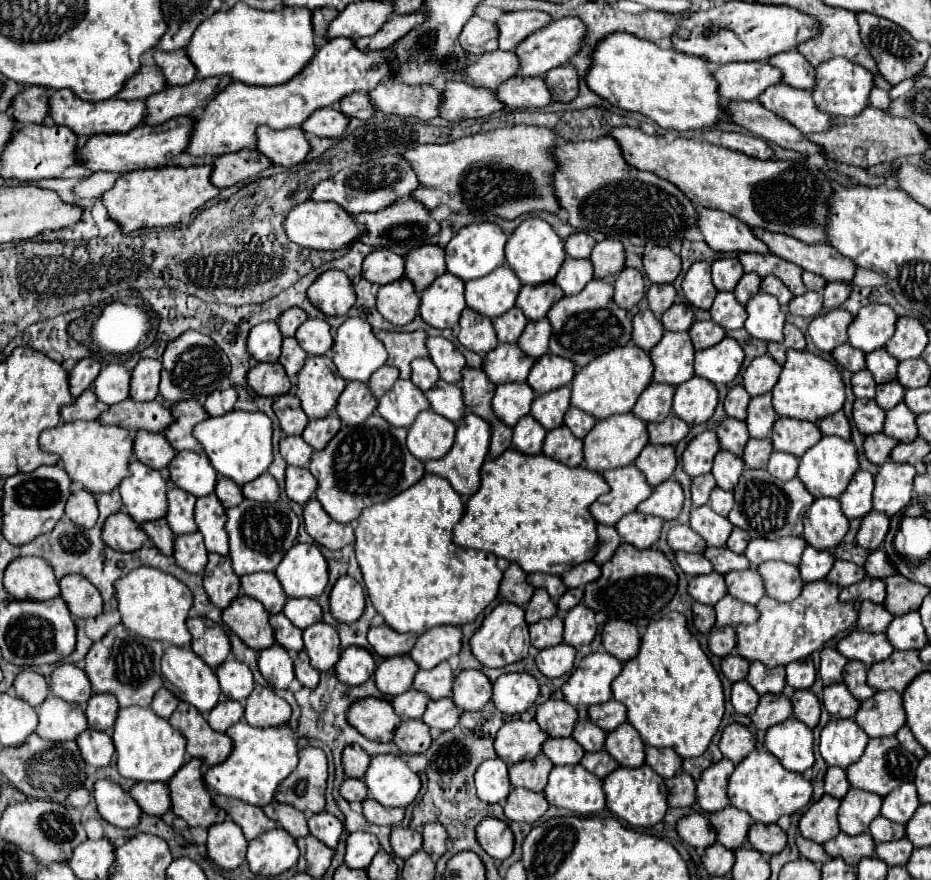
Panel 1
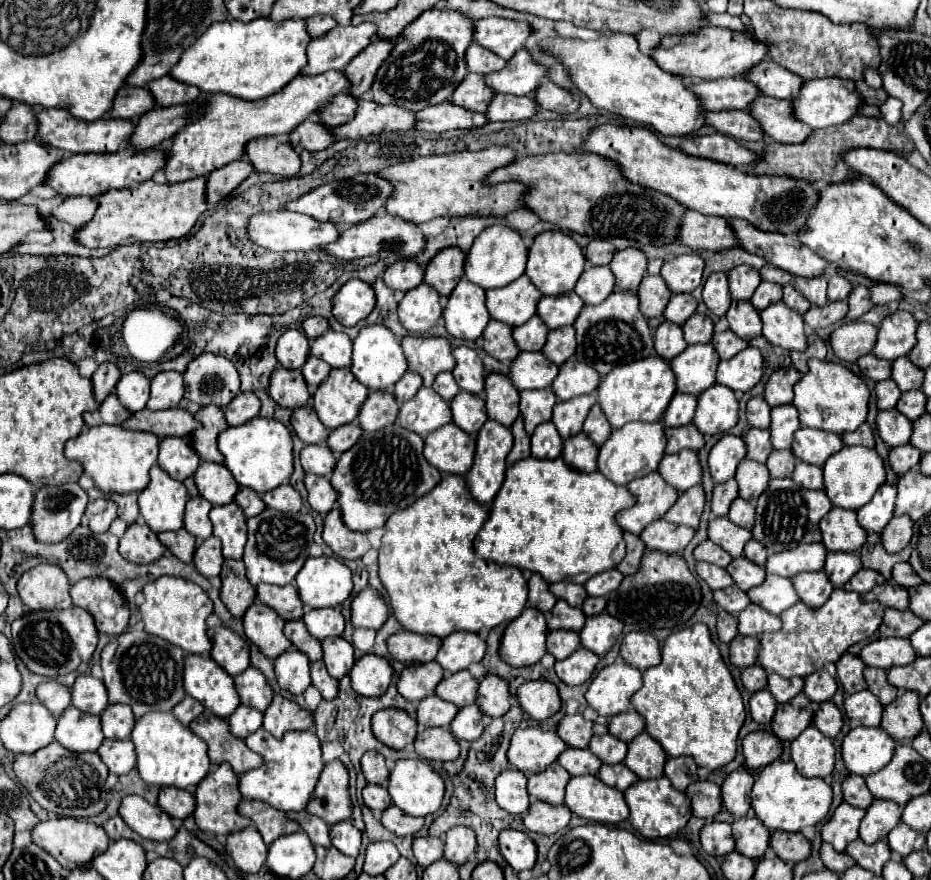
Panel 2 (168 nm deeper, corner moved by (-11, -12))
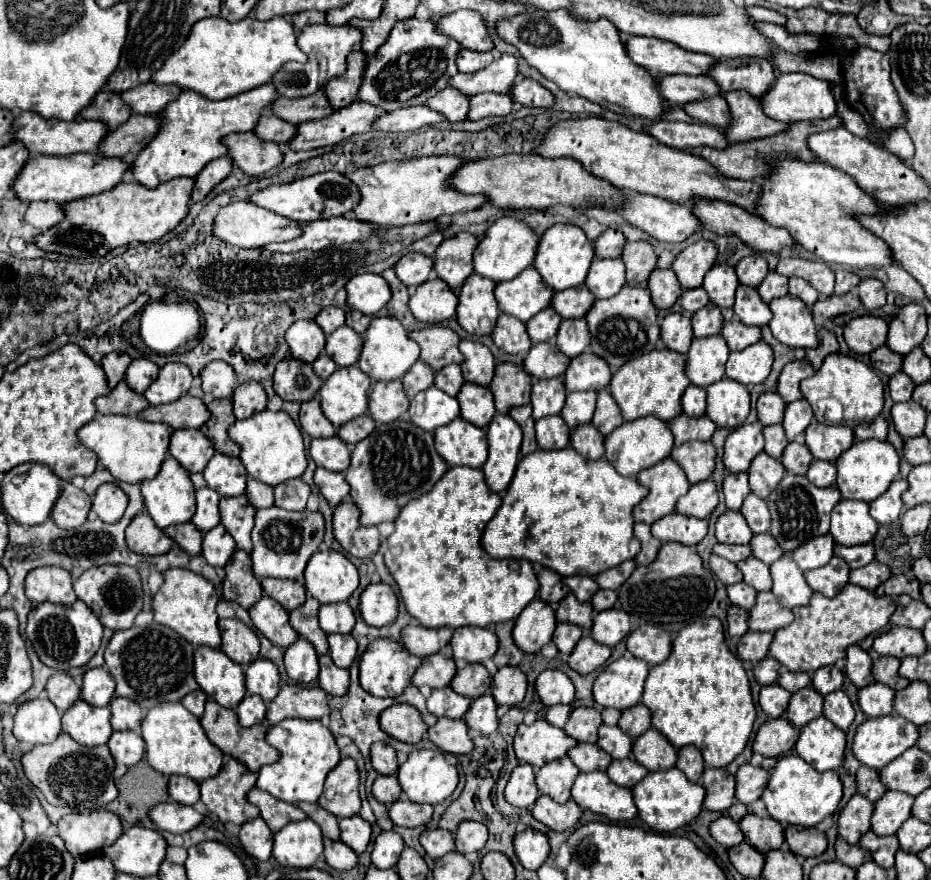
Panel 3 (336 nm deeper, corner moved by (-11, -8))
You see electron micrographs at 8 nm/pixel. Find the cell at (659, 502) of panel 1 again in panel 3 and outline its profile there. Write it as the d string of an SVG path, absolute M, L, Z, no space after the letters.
M706 479L702 483L690 485L688 493L682 495L676 503L676 511L682 515L708 519L712 509L718 505L718 493L712 479Z

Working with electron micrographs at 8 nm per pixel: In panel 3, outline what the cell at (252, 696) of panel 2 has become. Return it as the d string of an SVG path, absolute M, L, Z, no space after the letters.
M268 659L252 661L246 671L246 689L250 695L260 695L266 703L270 703L280 689L280 673L276 665Z

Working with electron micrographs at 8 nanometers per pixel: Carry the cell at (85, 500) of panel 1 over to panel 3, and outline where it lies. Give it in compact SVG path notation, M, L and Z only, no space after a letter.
M104 483L98 487L94 501L92 501L92 511L104 521L104 523L116 523L126 511L126 493L114 485L114 483Z

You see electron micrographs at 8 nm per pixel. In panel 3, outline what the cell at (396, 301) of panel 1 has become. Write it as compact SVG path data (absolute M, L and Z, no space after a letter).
M440 279L422 283L408 301L408 309L422 323L440 323L454 317L458 305L456 293Z

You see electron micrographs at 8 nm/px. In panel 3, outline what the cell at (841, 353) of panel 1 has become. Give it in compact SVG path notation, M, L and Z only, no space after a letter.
M878 347L870 353L870 363L884 375L894 375L902 369L902 355L892 353L886 347Z

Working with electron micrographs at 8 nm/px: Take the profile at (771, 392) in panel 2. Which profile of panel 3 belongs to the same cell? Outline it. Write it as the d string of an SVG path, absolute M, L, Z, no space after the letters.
M802 359L802 361L792 361L788 365L784 365L780 377L778 377L778 395L786 401L786 403L792 403L792 401L798 401L802 399L802 393L798 389L800 381L806 379L806 377L812 377L814 375L814 369L812 365Z

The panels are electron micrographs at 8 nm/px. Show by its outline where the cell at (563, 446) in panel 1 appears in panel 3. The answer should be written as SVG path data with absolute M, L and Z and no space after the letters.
M590 423L572 429L570 447L584 459L600 459L604 455L604 435Z

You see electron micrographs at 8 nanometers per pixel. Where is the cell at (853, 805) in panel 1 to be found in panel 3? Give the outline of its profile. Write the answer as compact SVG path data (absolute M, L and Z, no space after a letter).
M886 791L882 799L876 801L872 813L872 831L880 837L894 835L898 827L910 817L910 807L914 799L900 791Z

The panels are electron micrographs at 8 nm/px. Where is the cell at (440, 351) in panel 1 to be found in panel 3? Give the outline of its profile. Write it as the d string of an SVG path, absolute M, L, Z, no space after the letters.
M460 341L458 347L464 355L464 363L462 363L464 379L488 387L494 377L494 357L490 349L476 341Z

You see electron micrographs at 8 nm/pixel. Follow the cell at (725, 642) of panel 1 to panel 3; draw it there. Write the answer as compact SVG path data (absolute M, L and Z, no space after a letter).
M748 631L744 637L738 641L738 657L742 661L752 661L758 663L768 655L768 647L772 643L772 633L756 633Z

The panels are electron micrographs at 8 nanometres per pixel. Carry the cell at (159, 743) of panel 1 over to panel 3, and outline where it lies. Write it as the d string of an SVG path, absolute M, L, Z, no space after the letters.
M182 703L156 705L156 709L150 709L142 719L140 733L146 743L146 761L158 773L184 775L200 783L214 777L224 763L222 751L208 741L200 721L192 713L188 713Z

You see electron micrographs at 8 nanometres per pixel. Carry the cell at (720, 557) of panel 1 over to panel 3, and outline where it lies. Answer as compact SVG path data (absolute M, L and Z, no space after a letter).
M748 557L738 563L738 569L744 575L744 583L752 585L756 591L770 591L772 579L770 579L770 567L758 561L756 557Z

